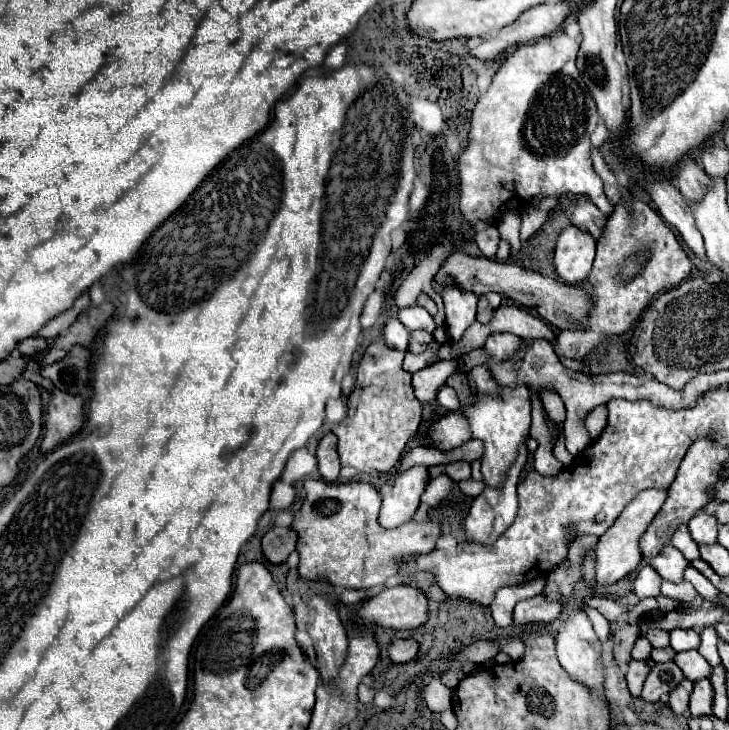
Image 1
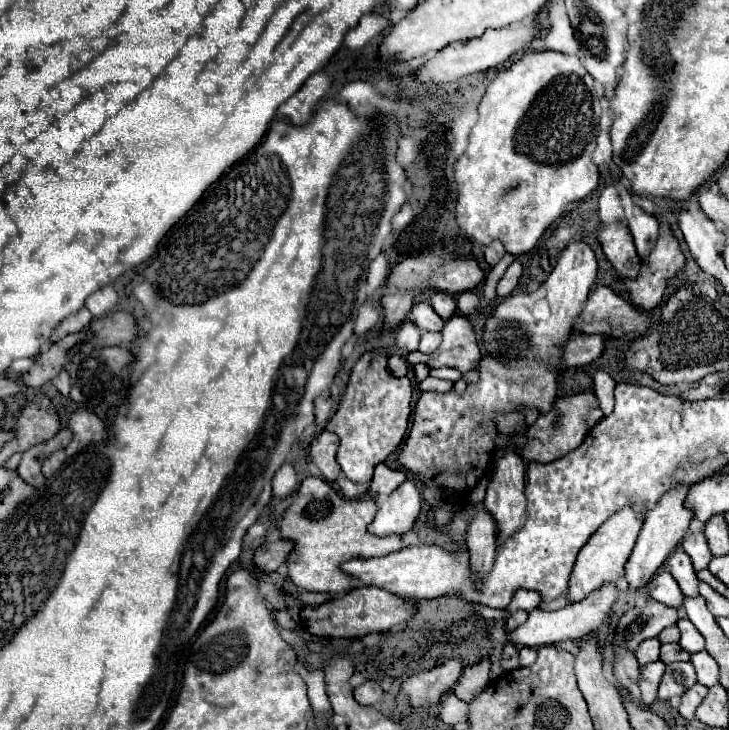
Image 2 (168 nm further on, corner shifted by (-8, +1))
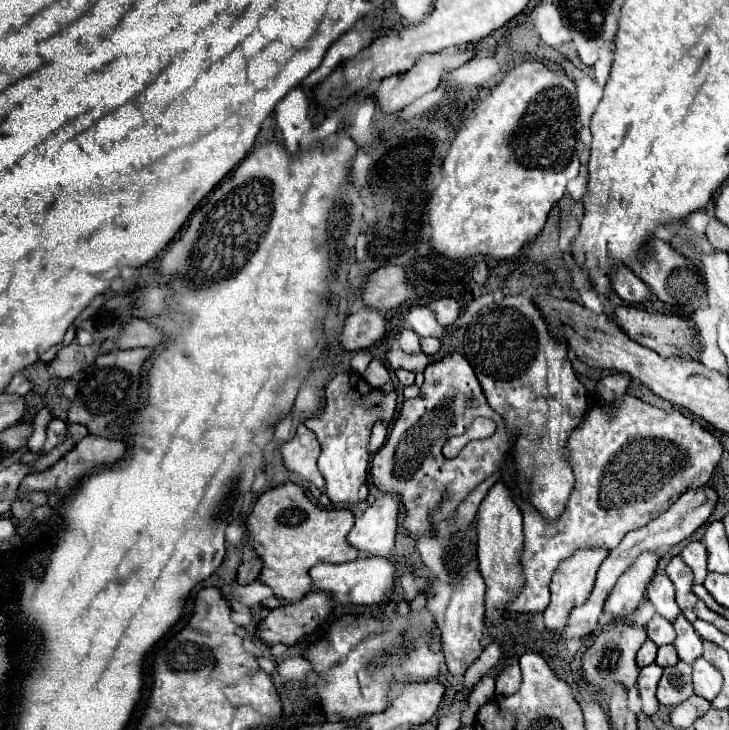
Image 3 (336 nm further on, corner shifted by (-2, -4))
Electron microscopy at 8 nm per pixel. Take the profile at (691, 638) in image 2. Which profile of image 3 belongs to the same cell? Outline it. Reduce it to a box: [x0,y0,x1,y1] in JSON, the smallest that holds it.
[675,615,703,663]

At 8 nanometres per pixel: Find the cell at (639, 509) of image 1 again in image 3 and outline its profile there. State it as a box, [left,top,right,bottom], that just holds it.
[543,549,607,631]

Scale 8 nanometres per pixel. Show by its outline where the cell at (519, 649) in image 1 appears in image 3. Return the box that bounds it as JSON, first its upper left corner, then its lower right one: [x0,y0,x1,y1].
[495,661,521,695]

